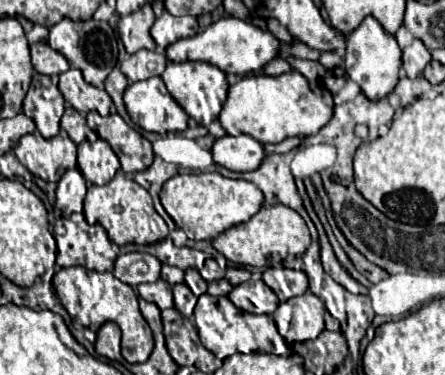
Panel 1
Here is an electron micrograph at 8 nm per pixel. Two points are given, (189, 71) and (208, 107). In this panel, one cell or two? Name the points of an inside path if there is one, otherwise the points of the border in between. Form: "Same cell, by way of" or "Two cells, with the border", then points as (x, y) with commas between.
Same cell, by way of (200, 98)

